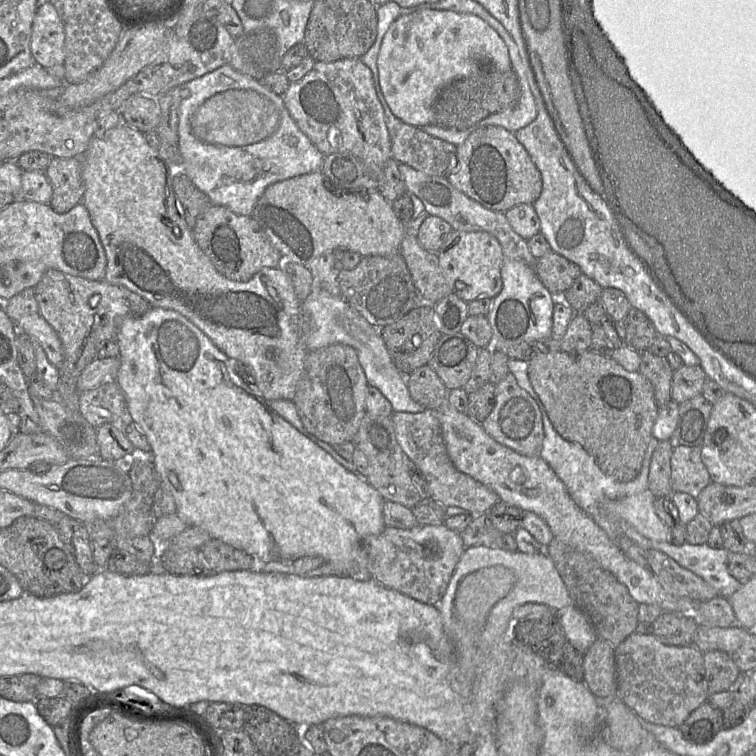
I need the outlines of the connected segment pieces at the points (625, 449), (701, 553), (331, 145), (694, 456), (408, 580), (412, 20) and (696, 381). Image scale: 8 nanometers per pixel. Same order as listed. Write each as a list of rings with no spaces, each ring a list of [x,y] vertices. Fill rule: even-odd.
[[[557,349],[548,353],[536,354],[531,360],[529,360],[528,377],[534,391],[538,395],[541,403],[544,405],[554,429],[562,438],[571,442],[579,443],[593,457],[601,471],[611,478],[619,482],[629,482],[638,476],[642,468],[648,444],[652,438],[652,429],[659,410],[655,401],[654,390],[651,383],[639,371],[628,371],[611,357],[600,355],[591,349],[582,352],[564,352]]]
[[[652,542],[652,549],[673,559],[715,588],[720,596],[729,597],[742,585],[728,571],[728,553],[725,548],[713,549],[708,544],[677,546],[669,542]]]
[[[360,58],[316,61],[308,74],[289,84],[282,97],[293,120],[321,153],[349,153],[362,160],[377,190],[380,172],[392,158],[392,144],[372,71]]]
[[[676,445],[671,455],[671,489],[672,492],[683,492],[696,498],[711,483],[710,475],[701,459],[700,446]]]
[[[444,524],[417,525],[411,529],[386,527],[381,534],[366,538],[362,544],[366,567],[373,579],[387,588],[429,605],[437,605],[445,594],[465,548],[460,533],[451,531]]]
[[[419,9],[410,14],[401,15],[398,17],[385,33],[377,58],[379,88],[388,107],[390,108],[391,112],[403,123],[414,127],[432,125],[434,123],[433,104],[440,92],[454,81],[474,75],[478,71],[482,70],[485,66],[490,66],[492,69],[500,71],[512,69],[508,48],[497,32],[477,16],[457,13],[449,10],[436,9]]]
[[[683,365],[673,372],[671,400],[680,404],[696,395],[702,395],[702,388],[707,376],[700,365]]]

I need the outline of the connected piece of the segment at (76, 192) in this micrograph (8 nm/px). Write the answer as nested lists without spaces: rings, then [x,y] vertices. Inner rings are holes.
[[[53,157],[45,174],[52,186],[50,206],[55,212],[64,214],[82,202],[84,182],[79,157]]]

